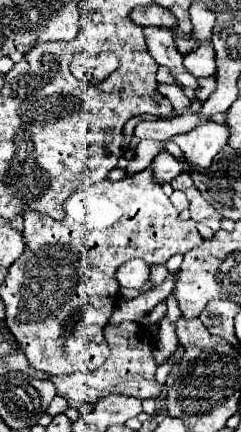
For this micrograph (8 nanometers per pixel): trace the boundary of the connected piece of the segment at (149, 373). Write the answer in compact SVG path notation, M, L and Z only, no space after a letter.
M121 321L117 325L113 323L107 323L105 325L105 341L109 341L109 349L111 349L111 357L95 371L91 373L73 373L73 375L45 375L57 389L57 395L63 397L67 401L67 407L71 409L79 409L83 405L95 405L97 401L101 401L103 397L111 395L111 393L119 393L119 395L127 395L127 397L137 397L137 399L155 399L159 397L159 393L163 391L163 385L159 385L155 381L155 369L157 369L157 363L151 355L151 345L147 343L149 341L149 333L139 325L139 323L131 323L131 321Z

